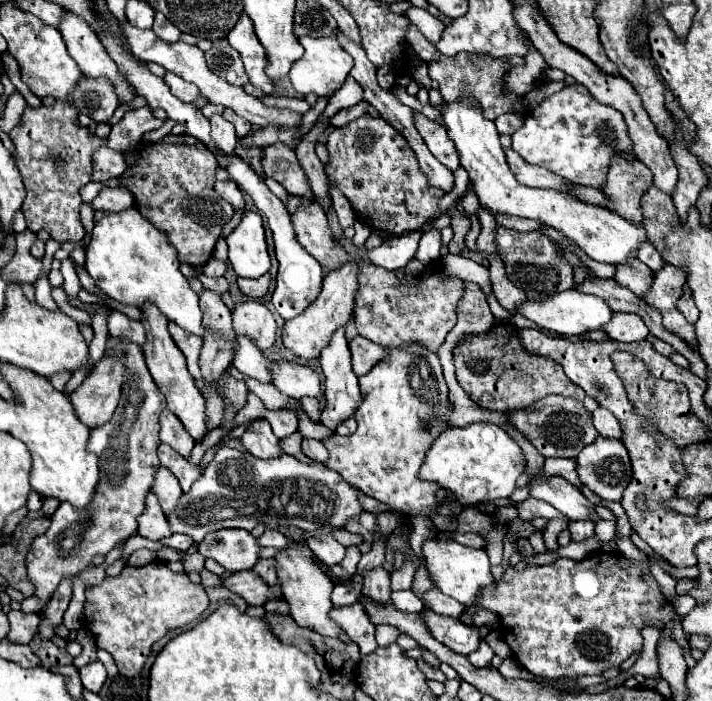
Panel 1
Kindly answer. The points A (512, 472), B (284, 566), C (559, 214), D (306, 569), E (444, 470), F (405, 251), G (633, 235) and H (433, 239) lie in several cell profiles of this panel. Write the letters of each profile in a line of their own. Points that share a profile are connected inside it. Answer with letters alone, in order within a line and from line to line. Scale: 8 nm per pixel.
A E
B D
C G
F
H

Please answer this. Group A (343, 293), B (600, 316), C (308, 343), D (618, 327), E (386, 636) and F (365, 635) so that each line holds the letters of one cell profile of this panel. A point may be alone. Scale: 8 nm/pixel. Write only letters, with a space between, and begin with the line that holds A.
A C
B
D
E
F

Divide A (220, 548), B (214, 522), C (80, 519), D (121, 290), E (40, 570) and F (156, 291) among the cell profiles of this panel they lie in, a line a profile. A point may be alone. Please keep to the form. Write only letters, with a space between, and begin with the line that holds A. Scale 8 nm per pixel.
A
B
C E
D F

